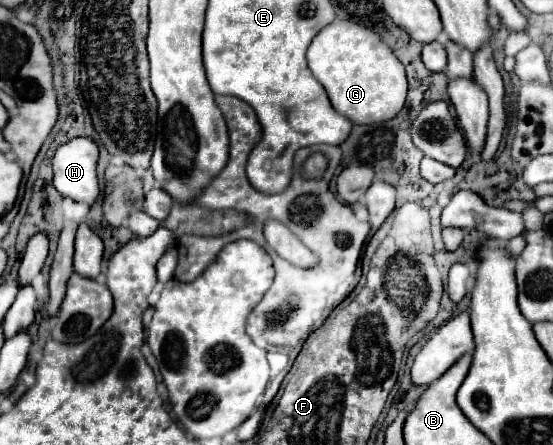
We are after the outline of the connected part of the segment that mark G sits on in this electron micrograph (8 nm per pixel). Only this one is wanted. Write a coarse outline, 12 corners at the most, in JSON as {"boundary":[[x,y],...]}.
{"boundary":[[336,18],[306,60],[354,124],[404,108],[404,66],[378,34]]}

